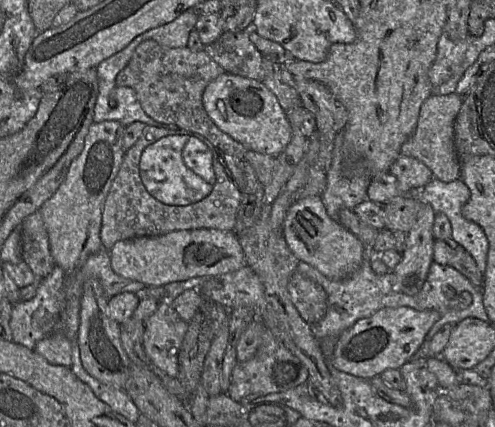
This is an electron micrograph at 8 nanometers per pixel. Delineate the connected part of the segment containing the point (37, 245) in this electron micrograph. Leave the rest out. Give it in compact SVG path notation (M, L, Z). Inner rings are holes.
M40 211L27 217L21 225L21 256L34 275L32 284L20 288L20 301L32 299L42 279L56 266L50 252L49 236Z

